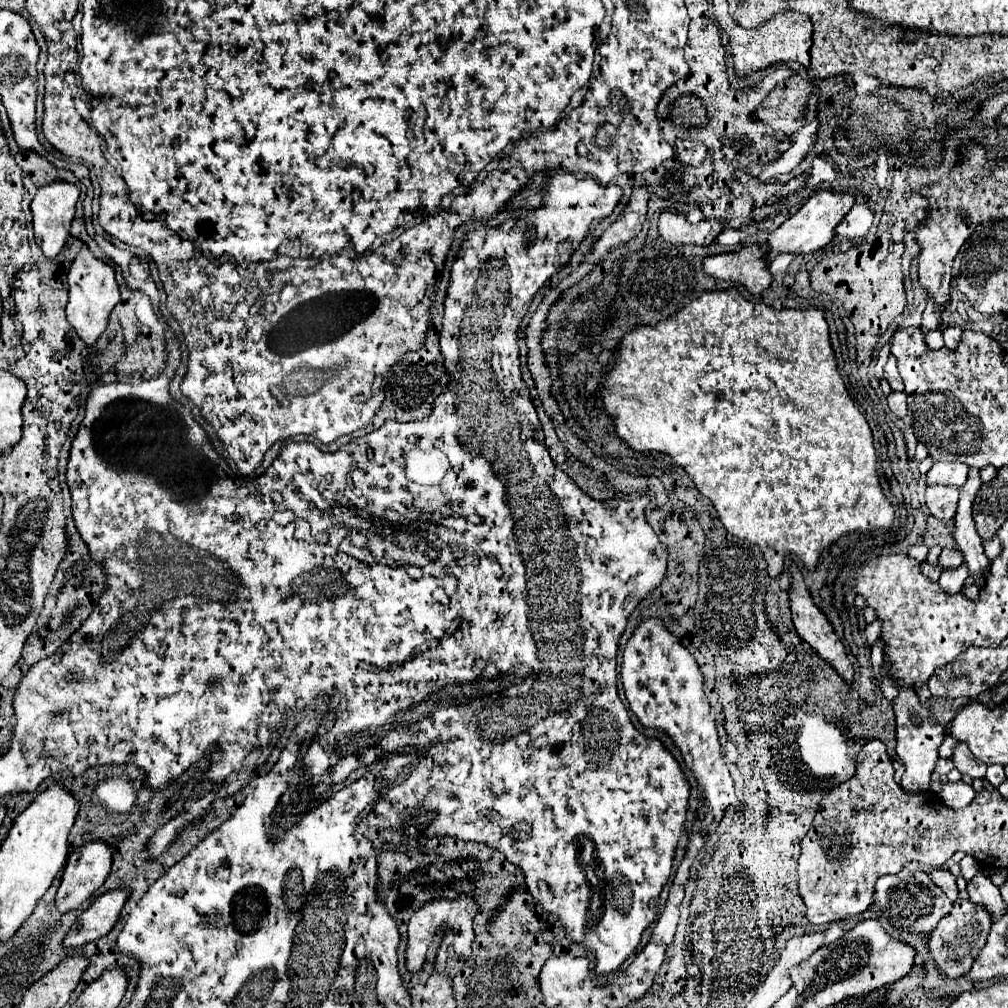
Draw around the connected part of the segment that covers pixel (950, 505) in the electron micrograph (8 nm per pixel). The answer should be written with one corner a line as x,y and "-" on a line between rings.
932,485
926,489
926,505
928,505
930,513
940,521
954,519
958,497
960,497
958,487

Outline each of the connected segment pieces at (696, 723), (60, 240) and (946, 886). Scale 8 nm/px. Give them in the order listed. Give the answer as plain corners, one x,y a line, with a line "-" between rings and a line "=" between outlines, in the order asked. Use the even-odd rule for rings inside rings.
646,619
626,643
620,675
624,695
638,721
646,729
662,729
680,749
686,767
694,773
702,795
706,795
706,807
714,817
710,829
716,829
724,811
736,801
736,791
730,771
722,759
722,747
716,735
716,713
702,691
704,679
696,659
680,645
660,619
=
58,181
38,189
32,201
34,237
46,257
56,257
70,233
80,189
74,183
=
934,869
932,873
930,873
930,879
952,899
952,901
956,901
958,899
958,887
956,887
956,877
950,873
950,871
946,871
946,869

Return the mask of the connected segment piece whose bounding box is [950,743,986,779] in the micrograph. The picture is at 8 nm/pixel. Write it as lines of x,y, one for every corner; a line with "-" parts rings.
956,743
954,745
954,753
950,757
954,761
954,767
962,773
968,775
972,779
984,779
986,775
986,765
978,759
974,759
974,755
970,753
970,749
966,747
966,743

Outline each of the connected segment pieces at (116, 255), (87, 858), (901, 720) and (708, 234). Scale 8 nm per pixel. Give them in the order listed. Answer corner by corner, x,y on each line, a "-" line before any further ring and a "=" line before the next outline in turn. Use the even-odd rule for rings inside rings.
86,219
86,229
88,229
90,237
94,237
94,241
96,241
96,243
98,243
106,253
108,253
108,257
112,257
112,259
114,259
114,263
126,271
126,269
128,269
128,263
130,263
130,259
132,259
134,255
132,255
130,251
122,251
122,249
114,247
110,241
106,241
102,235
98,235
98,233
94,231
94,227
92,227
92,221
90,221
90,219
=
90,841
78,847
64,867
62,883
56,895
60,911
72,911
86,903
86,899
102,887
112,867
112,847
104,841
=
902,689
894,701
894,713
896,713
896,753
904,761
904,775
902,775
902,789
910,793
922,793
928,791
928,783
934,771
934,765
938,761
938,747
946,737
944,727
940,727
934,719
932,713
920,705
918,695
914,689
=
662,213
658,219
658,231
666,243
674,245
710,245
722,231
724,219
702,219
700,223
690,223
680,213

